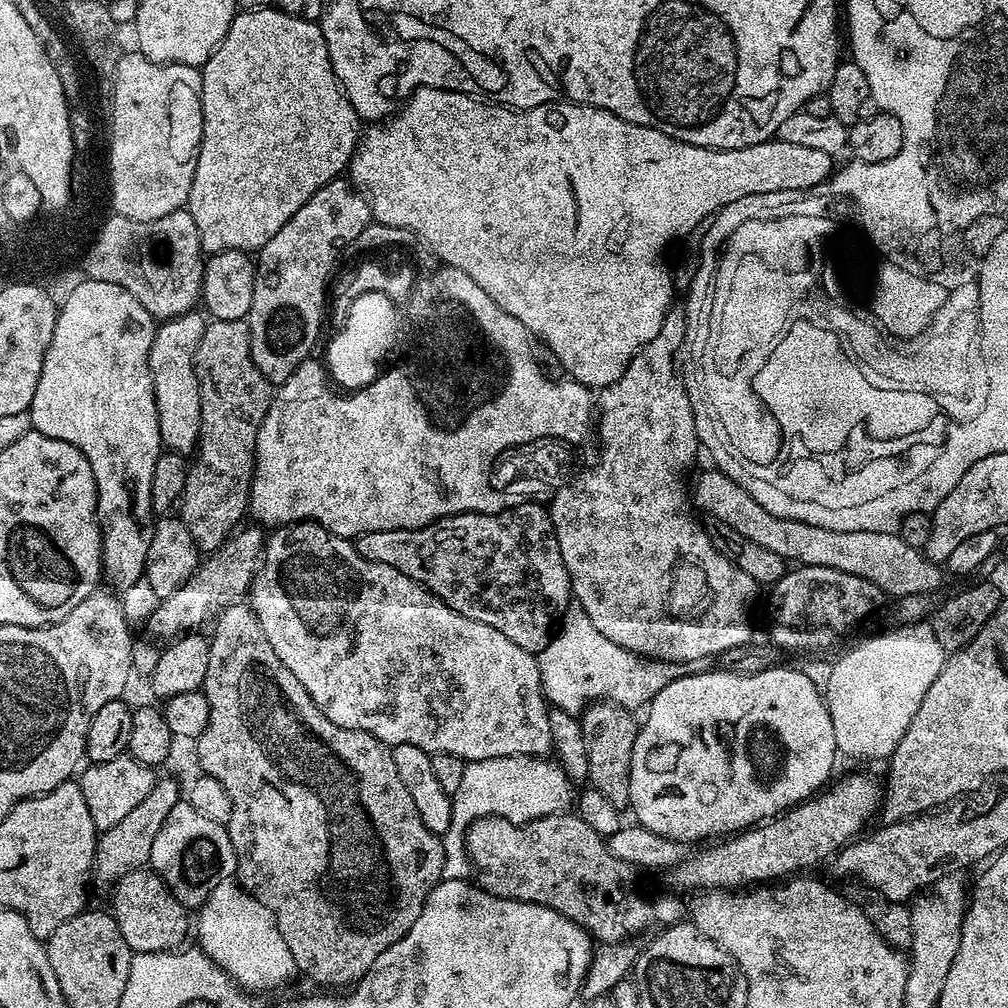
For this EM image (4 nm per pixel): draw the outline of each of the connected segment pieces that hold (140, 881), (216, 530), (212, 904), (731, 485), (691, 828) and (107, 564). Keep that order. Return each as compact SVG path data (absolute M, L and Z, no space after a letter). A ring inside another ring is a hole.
M151 867L130 870L130 874L126 874L126 878L119 880L111 889L110 895L110 914L116 920L118 930L122 930L126 946L130 946L133 953L171 952L179 949L187 941L184 939L190 936L189 909L182 907L164 879Z
M209 319L204 325L204 333L198 342L195 358L196 377L202 398L202 426L200 441L196 443L194 453L197 460L193 459L188 469L186 486L178 505L178 515L186 530L190 530L190 538L194 538L196 547L201 553L211 554L217 552L224 545L225 540L233 535L234 529L241 523L239 520L248 512L252 468L256 464L256 432L262 426L262 418L266 416L266 410L274 395L274 388L252 361L247 319ZM235 460L236 469L231 472L228 464L234 463Z
M235 879L223 880L194 916L198 947L239 987L249 993L272 992L297 975L294 954L282 938L270 910L241 888Z
M708 468L701 476L694 477L692 488L690 484L690 500L699 511L701 508L705 512L705 517L726 522L726 526L738 530L738 534L750 538L750 542L766 546L766 550L778 554L778 558L789 565L830 566L834 570L842 570L842 574L858 574L858 578L866 578L866 582L878 586L881 593L888 595L889 592L892 598L936 592L944 580L941 565L933 563L921 549L906 546L895 531L830 530L798 522L789 516L777 514L767 503L756 500L755 495L738 486L729 473L727 476L724 472Z
M773 666L771 668L764 668L760 672L749 672L747 674L739 670L731 670L732 672L715 672L709 670L706 672L699 672L693 676L683 676L674 682L670 682L670 686L662 686L662 690L658 690L656 697L647 705L648 717L642 720L639 725L636 741L634 742L634 754L630 758L630 812L633 812L635 823L641 824L646 830L654 830L654 834L662 834L666 838L674 838L675 840L683 840L691 842L691 840L704 840L700 842L708 842L713 838L724 838L729 834L743 832L746 828L751 828L761 822L767 822L785 812L789 808L795 808L796 805L804 803L805 800L815 797L829 783L830 777L828 775L832 772L832 767L838 761L838 753L836 750L836 743L834 742L834 722L830 722L830 714L828 713L827 703L822 695L821 689L816 689L816 684L804 672L795 672L792 668L780 668L781 666Z
M87 278L81 279L81 281L81 284L76 284L69 290L68 297L65 298L64 304L62 300L56 313L54 334L50 338L50 346L46 350L46 358L42 362L42 372L38 378L38 388L34 390L34 398L32 399L31 427L50 438L70 442L70 446L82 450L86 462L90 462L90 470L94 470L94 482L96 483L96 521L100 523L102 576L109 589L123 594L130 586L134 586L134 582L144 579L146 553L150 550L150 538L152 537L152 525L154 523L154 513L150 502L150 478L154 478L154 462L158 462L162 445L160 443L160 431L158 430L154 382L150 378L150 370L148 369L148 355L150 354L150 346L154 342L154 334L158 324L146 310L146 306L142 306L142 302L138 302L138 298L134 298L134 294L130 294L130 290L122 290L122 286L114 286L114 282L98 282Z

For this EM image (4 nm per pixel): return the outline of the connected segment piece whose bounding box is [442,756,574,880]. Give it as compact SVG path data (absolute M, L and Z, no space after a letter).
M507 756L506 758L486 758L474 760L464 765L462 774L462 786L458 786L456 792L451 793L453 816L452 822L446 833L444 841L444 875L445 880L468 880L470 876L470 864L466 859L464 850L464 833L467 832L476 820L487 816L502 816L515 824L529 824L532 820L540 820L543 816L552 816L555 812L567 812L574 804L573 783L559 764L548 758L538 756Z

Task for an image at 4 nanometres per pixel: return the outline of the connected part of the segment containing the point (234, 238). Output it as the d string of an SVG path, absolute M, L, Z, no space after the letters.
M275 6L249 12L237 11L235 18L230 22L230 30L226 30L226 38L222 38L220 45L212 52L212 56L200 68L200 77L202 78L204 125L200 153L196 159L192 189L188 195L186 207L188 213L194 218L194 226L198 226L200 246L205 253L238 250L252 254L262 246L266 246L266 242L270 242L270 238L274 238L274 234L278 234L278 230L282 230L282 226L286 226L286 222L290 222L290 218L294 218L294 214L302 210L304 203L319 188L337 179L352 163L352 156L356 152L357 143L362 135L362 121L356 115L354 106L350 106L350 102L344 97L344 90L340 83L336 81L330 54L326 50L326 38L322 34L319 23L314 20L294 18Z

